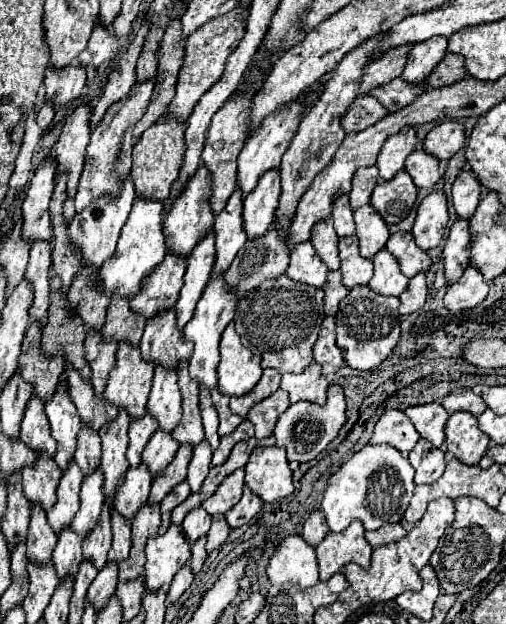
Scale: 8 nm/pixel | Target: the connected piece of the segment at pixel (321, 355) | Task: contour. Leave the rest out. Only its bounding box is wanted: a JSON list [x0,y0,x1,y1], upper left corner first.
[313,317,343,377]

